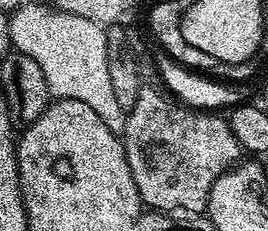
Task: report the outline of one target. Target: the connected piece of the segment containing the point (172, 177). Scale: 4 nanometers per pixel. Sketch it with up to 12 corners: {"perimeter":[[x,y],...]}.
{"perimeter":[[142,84],[121,135],[154,212],[202,212],[244,151],[221,113]]}

